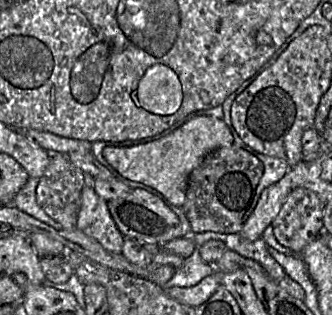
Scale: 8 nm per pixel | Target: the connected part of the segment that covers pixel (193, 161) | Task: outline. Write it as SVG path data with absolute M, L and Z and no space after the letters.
M195 116L168 135L136 146L117 147L116 142L96 141L94 148L104 148L109 164L125 178L143 183L159 191L170 205L181 208L186 199L189 174L211 151L230 146L234 137L223 119L210 116Z

